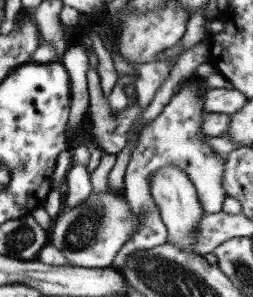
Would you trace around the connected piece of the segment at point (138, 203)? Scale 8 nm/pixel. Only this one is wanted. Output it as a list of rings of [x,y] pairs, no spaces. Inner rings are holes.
[[[192,79],[183,81],[159,116],[153,119],[151,123],[144,126],[142,131],[139,131],[137,145],[131,153],[129,164],[126,168],[123,191],[124,196],[129,202],[131,211],[142,213],[142,223],[140,223],[140,228],[132,235],[132,238],[117,252],[117,255],[112,260],[111,267],[113,267],[113,269],[121,270],[126,259],[132,253],[138,252],[139,250],[151,249],[152,247],[164,244],[168,241],[168,229],[166,225],[159,220],[159,211],[154,207],[149,185],[150,175],[160,167],[177,166],[185,171],[196,187],[198,200],[205,214],[219,213],[222,211],[225,198],[227,197],[227,193],[225,193],[223,188],[224,163],[226,158],[219,152],[215,152],[215,150],[207,144],[207,140],[205,140],[207,136],[203,134],[203,130],[200,128],[203,114],[209,112],[204,111],[204,107],[202,107],[203,92],[201,85],[196,85],[195,81],[192,81]]]

